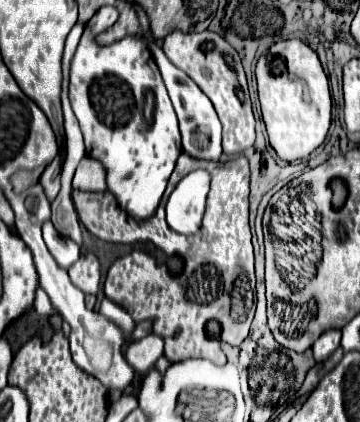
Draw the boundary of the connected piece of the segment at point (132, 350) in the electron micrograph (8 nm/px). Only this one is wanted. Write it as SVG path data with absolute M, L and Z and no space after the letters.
M149 334L143 338L143 342L133 342L125 350L125 359L135 366L137 374L147 372L159 360L159 356L163 356L163 340L157 334Z

